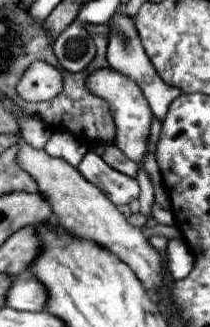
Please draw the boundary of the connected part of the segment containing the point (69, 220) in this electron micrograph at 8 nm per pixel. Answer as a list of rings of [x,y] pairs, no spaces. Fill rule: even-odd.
[[[29,143],[19,145],[17,163],[35,179],[37,193],[41,193],[47,203],[51,205],[51,211],[55,215],[55,221],[69,233],[91,239],[99,245],[103,245],[107,251],[115,253],[121,261],[125,261],[133,273],[139,277],[139,281],[151,291],[161,285],[163,269],[161,269],[161,257],[157,249],[147,241],[141,229],[127,223],[127,219],[117,211],[115,205],[87,179],[81,177],[77,169],[73,169],[67,161],[55,159],[45,153],[45,149],[35,149]],[[65,219],[65,221],[63,221]]]

